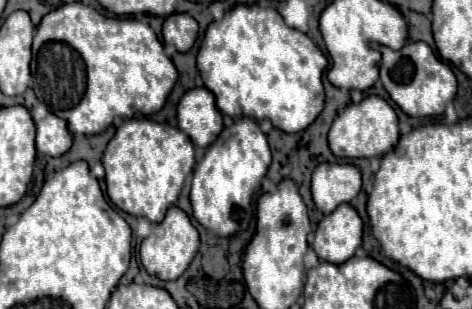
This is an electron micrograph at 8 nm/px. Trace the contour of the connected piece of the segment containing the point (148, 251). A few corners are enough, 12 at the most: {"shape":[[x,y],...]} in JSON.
{"shape":[[172,205],[140,245],[150,275],[172,281],[190,267],[200,235]]}

